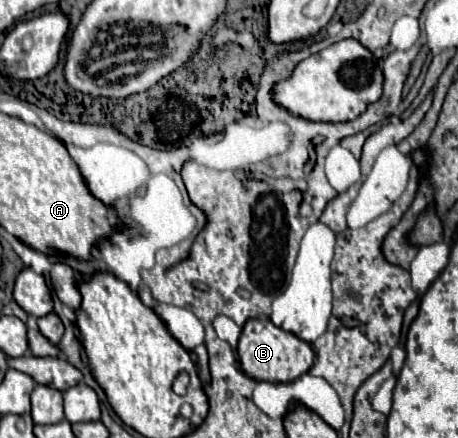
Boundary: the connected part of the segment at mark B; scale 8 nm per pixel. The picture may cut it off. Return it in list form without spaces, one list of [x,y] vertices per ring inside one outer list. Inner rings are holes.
[[[249,319],[243,325],[239,343],[237,343],[237,357],[239,367],[255,381],[295,381],[303,373],[307,373],[313,365],[315,353],[313,347],[305,341],[301,341],[297,335],[287,333],[279,327],[275,327],[269,319]]]

